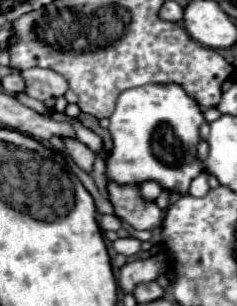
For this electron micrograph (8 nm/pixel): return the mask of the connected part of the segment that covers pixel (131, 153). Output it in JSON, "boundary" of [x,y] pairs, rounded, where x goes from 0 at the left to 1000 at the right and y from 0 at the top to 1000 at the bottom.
{"boundary":[[[616,275],[532,294],[498,314],[489,359],[464,379],[464,438],[481,484],[456,536],[456,575],[489,575],[498,601],[658,588],[717,627],[793,634],[793,608],[819,575],[861,556],[861,536],[827,516],[835,418],[861,399],[852,359],[759,281],[743,275]]]}

